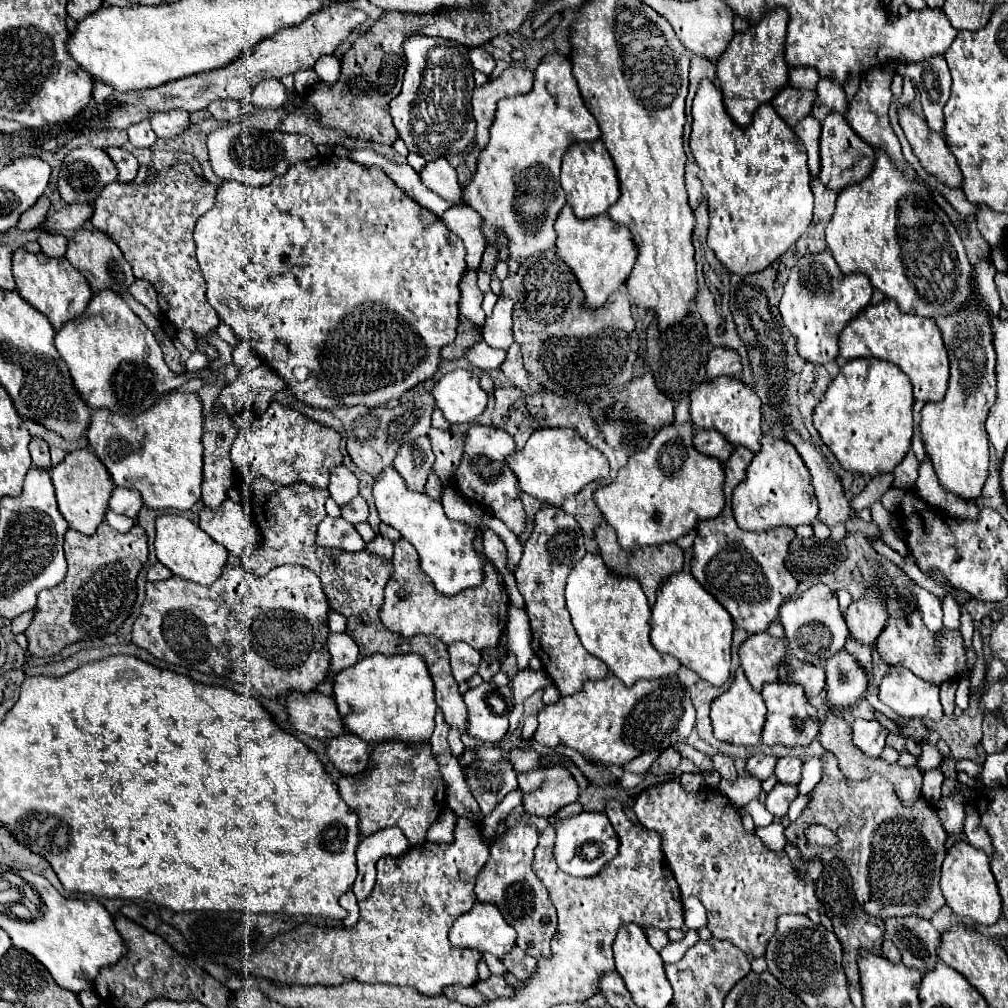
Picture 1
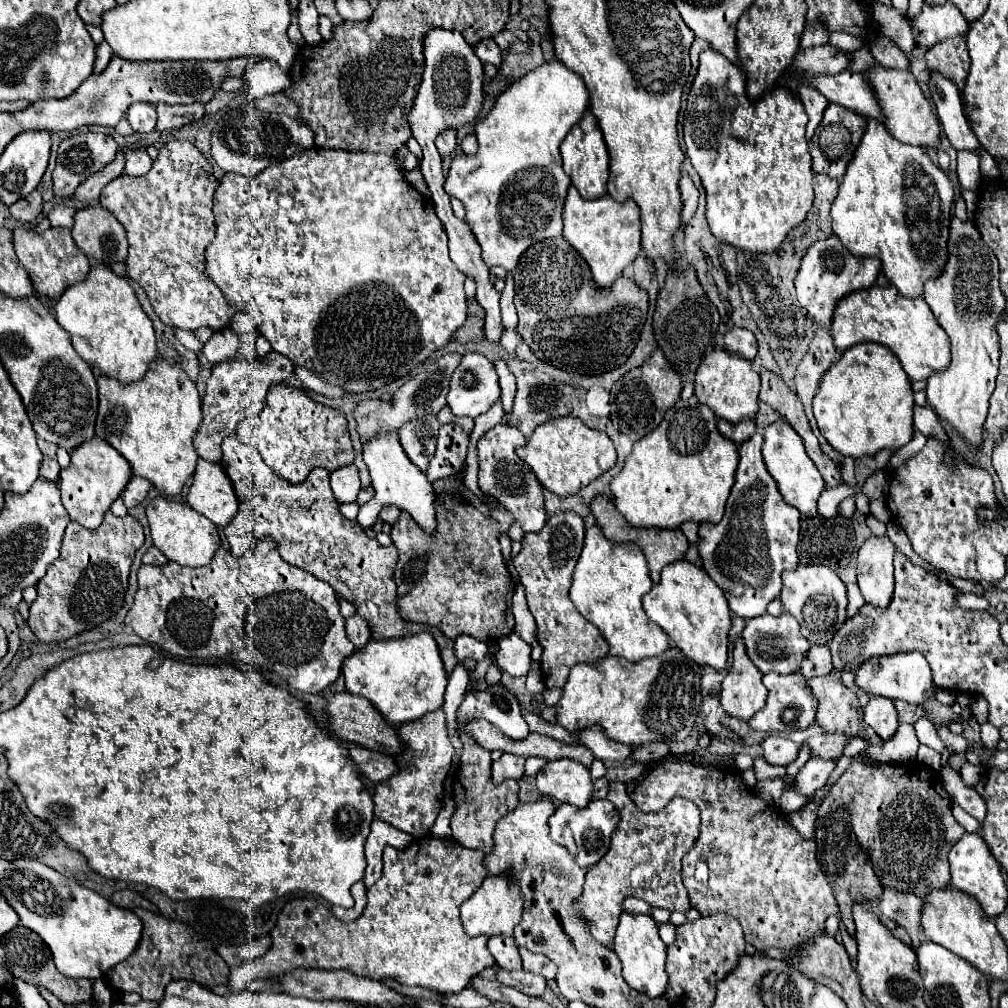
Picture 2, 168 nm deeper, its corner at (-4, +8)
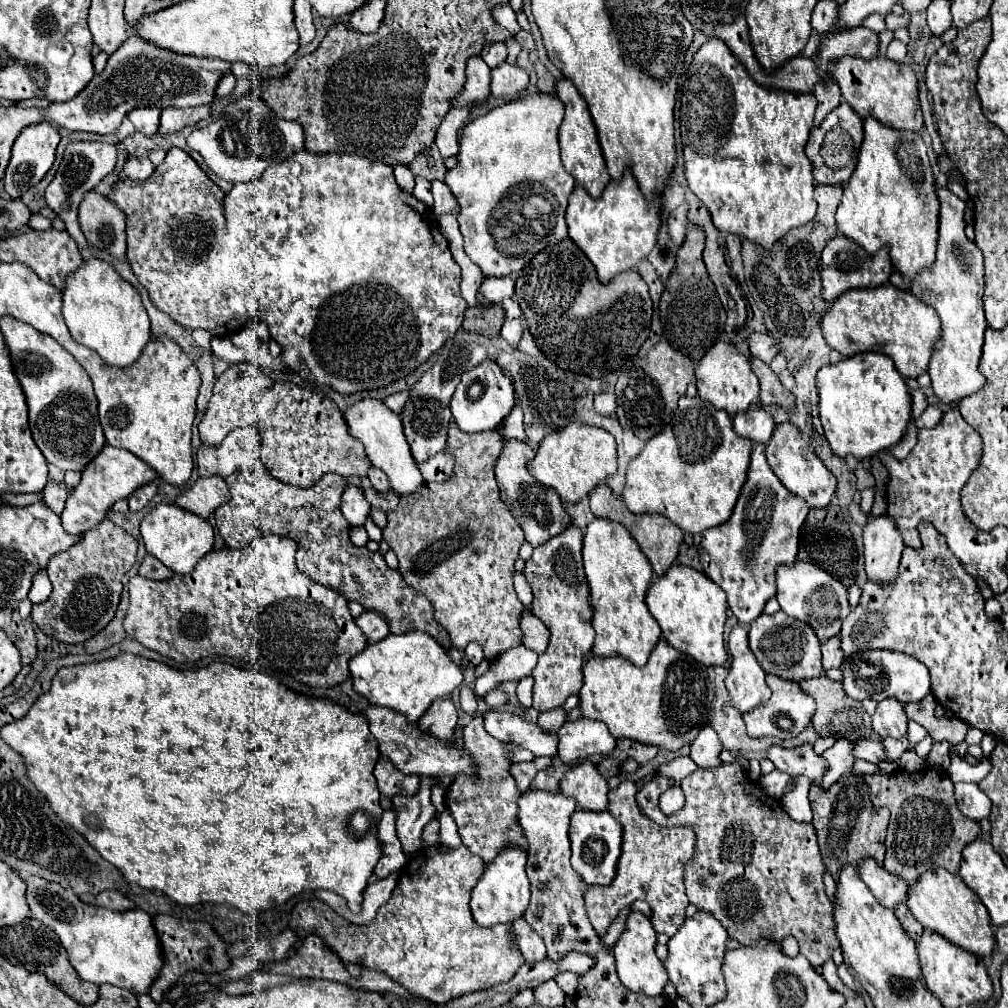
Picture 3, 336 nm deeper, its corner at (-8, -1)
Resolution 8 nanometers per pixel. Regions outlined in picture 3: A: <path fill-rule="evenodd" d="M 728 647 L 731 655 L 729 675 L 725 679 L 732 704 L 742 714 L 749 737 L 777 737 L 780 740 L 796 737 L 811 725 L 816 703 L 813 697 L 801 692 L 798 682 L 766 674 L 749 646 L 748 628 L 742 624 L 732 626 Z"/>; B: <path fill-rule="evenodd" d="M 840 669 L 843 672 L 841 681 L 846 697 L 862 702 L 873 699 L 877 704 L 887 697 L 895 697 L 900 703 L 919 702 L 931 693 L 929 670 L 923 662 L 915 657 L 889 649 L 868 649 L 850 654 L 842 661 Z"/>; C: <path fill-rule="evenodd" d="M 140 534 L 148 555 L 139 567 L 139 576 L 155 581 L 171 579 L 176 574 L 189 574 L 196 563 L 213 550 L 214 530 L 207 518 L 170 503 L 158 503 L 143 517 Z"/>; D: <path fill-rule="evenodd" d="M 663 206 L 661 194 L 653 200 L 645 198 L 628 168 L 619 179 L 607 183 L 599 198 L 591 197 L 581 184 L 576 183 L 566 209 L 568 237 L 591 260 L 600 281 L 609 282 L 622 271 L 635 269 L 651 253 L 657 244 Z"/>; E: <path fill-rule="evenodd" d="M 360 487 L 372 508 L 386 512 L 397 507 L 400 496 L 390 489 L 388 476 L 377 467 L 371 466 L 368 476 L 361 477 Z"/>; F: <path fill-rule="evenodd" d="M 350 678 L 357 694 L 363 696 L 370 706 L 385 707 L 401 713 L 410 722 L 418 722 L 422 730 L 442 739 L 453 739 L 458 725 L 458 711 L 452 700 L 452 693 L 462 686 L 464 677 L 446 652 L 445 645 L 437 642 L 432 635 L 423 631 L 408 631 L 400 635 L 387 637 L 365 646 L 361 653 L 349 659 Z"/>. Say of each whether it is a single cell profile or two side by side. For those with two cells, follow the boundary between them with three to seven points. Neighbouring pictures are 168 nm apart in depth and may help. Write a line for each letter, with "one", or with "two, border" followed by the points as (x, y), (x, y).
A: two, border (766, 674), (765, 681), (769, 690), (769, 698), (761, 704), (741, 713)
B: one
C: two, border (148, 554), (158, 558), (175, 574)
D: one
E: two, border (368, 476), (374, 488), (378, 490), (389, 489)
F: two, border (451, 698), (437, 698), (418, 721)

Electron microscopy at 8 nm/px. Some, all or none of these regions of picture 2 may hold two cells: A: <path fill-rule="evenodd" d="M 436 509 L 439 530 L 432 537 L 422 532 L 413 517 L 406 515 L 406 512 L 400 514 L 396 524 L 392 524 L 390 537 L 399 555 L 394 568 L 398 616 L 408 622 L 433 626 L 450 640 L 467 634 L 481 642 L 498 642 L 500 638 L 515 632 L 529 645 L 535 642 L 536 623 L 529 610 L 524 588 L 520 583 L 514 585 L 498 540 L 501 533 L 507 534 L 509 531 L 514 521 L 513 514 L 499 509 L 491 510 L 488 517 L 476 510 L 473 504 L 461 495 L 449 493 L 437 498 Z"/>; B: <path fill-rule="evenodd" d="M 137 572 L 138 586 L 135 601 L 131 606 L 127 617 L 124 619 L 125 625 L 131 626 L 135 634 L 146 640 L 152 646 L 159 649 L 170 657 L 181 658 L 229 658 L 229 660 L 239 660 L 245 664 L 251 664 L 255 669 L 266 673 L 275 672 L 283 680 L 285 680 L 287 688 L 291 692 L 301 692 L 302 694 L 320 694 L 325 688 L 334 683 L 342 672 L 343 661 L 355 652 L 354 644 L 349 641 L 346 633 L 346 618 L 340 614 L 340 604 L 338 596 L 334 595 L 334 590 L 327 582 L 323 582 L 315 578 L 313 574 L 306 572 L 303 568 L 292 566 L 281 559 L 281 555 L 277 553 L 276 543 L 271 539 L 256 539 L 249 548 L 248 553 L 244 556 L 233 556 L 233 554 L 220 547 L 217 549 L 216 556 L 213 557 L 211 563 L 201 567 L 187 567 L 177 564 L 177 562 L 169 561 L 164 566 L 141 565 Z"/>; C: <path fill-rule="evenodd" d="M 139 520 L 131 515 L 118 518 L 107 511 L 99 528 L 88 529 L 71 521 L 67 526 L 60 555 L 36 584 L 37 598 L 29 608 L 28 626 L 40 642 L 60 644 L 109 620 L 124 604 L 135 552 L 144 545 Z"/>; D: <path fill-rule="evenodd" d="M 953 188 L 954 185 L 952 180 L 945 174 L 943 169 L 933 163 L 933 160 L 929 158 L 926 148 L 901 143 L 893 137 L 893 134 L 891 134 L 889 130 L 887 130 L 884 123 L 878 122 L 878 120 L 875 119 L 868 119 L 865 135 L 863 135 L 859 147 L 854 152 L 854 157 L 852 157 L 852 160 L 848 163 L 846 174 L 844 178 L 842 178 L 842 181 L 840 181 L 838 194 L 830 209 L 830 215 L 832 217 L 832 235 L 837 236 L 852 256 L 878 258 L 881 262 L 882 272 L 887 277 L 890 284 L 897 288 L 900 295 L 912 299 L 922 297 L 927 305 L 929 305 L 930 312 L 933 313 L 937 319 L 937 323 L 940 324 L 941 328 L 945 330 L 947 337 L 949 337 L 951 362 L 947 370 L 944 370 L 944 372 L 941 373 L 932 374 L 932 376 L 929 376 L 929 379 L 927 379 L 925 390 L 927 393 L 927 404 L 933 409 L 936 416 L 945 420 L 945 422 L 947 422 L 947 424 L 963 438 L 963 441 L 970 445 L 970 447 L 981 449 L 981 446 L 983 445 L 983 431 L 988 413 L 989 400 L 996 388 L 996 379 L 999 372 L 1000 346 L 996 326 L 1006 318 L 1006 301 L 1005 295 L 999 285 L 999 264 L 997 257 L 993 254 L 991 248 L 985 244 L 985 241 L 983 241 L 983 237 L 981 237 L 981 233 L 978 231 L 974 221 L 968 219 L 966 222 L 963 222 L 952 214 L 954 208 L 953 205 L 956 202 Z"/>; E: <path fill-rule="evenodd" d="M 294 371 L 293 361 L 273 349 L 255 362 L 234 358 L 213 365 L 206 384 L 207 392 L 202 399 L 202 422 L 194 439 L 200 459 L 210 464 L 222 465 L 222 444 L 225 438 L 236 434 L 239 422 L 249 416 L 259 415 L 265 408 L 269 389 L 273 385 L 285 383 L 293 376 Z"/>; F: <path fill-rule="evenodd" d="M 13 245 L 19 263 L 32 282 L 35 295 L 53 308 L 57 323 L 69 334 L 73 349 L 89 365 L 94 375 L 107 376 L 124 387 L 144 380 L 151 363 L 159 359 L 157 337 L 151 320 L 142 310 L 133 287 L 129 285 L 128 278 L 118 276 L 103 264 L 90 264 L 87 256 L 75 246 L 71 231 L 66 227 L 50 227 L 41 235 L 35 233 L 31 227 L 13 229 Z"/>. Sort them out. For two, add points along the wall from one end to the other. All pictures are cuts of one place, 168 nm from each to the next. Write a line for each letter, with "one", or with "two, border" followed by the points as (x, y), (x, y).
A: two, border (515, 585), (511, 599), (511, 611), (514, 620), (513, 631)
B: one
C: one
D: two, border (953, 216), (950, 219), (947, 241), (948, 257), (944, 270), (924, 284), (922, 296)
E: one
F: two, border (92, 265), (86, 277), (71, 285), (52, 307)

